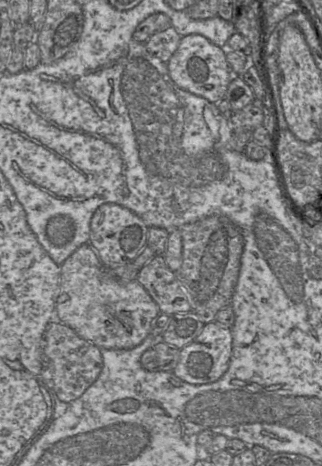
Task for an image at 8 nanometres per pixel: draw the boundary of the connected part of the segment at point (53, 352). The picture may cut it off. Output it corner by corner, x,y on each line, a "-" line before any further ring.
52,320
45,331
43,356
45,364
50,364
53,370
53,392
67,404
79,398
94,383
103,365
101,349
58,320

